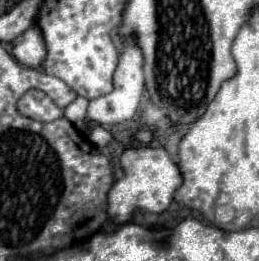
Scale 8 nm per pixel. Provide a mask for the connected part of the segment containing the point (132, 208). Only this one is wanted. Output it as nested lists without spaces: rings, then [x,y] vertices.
[[[135,147],[127,149],[121,157],[121,165],[125,169],[125,177],[115,181],[109,189],[109,207],[107,215],[113,223],[125,225],[131,221],[135,211],[149,211],[149,213],[161,213],[169,207],[173,193],[183,183],[181,171],[173,157],[165,149],[153,149],[153,147]]]

